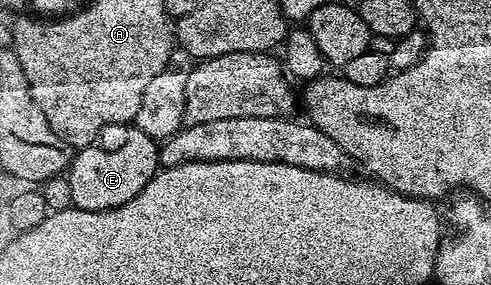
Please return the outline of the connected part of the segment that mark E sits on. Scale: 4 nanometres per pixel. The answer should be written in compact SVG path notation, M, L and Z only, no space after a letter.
M132 131L132 136L124 144L116 148L99 148L92 146L80 148L72 155L71 167L67 169L65 178L69 182L71 203L81 210L113 210L117 206L125 206L129 198L137 198L141 190L145 190L161 165L159 162L160 145L144 132Z

